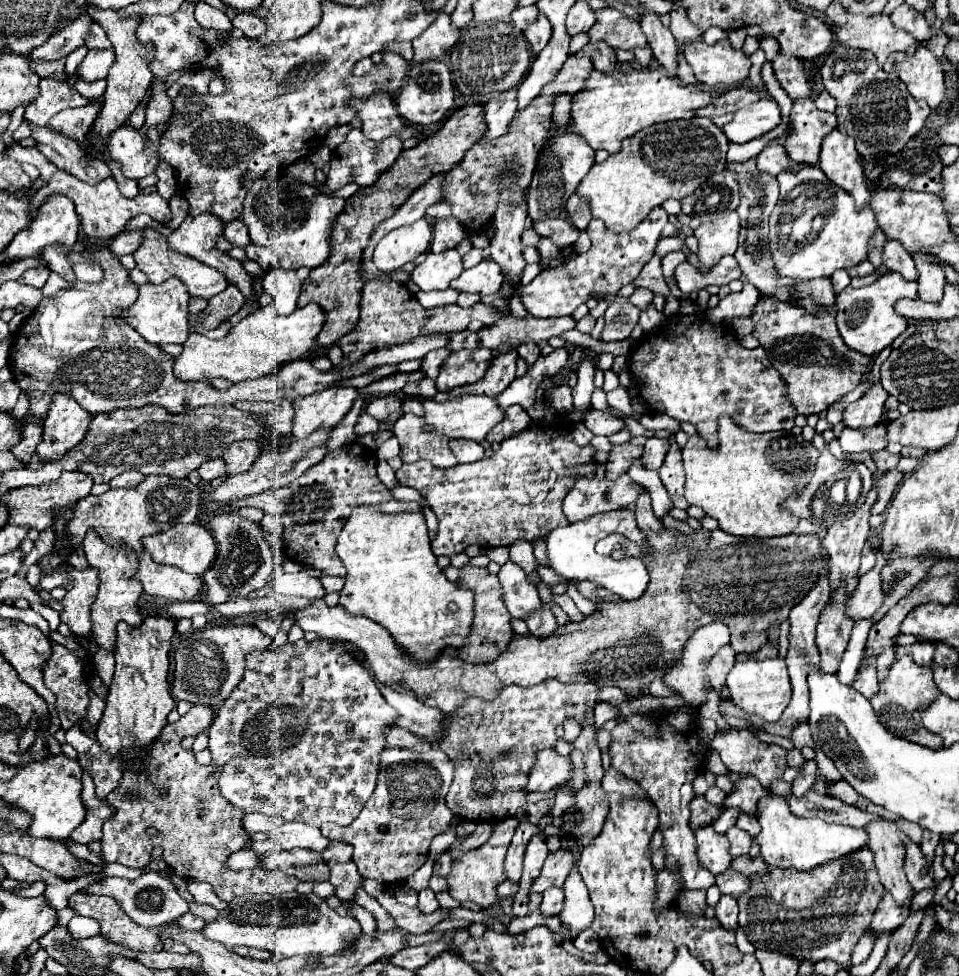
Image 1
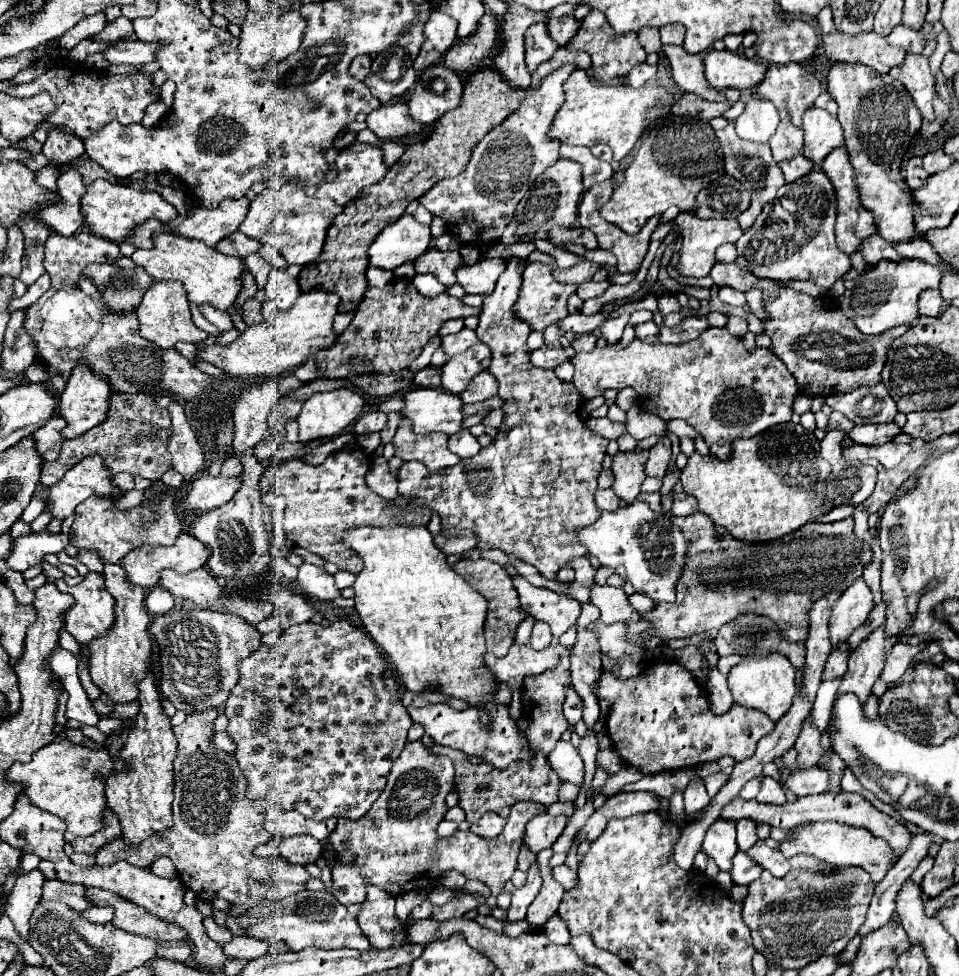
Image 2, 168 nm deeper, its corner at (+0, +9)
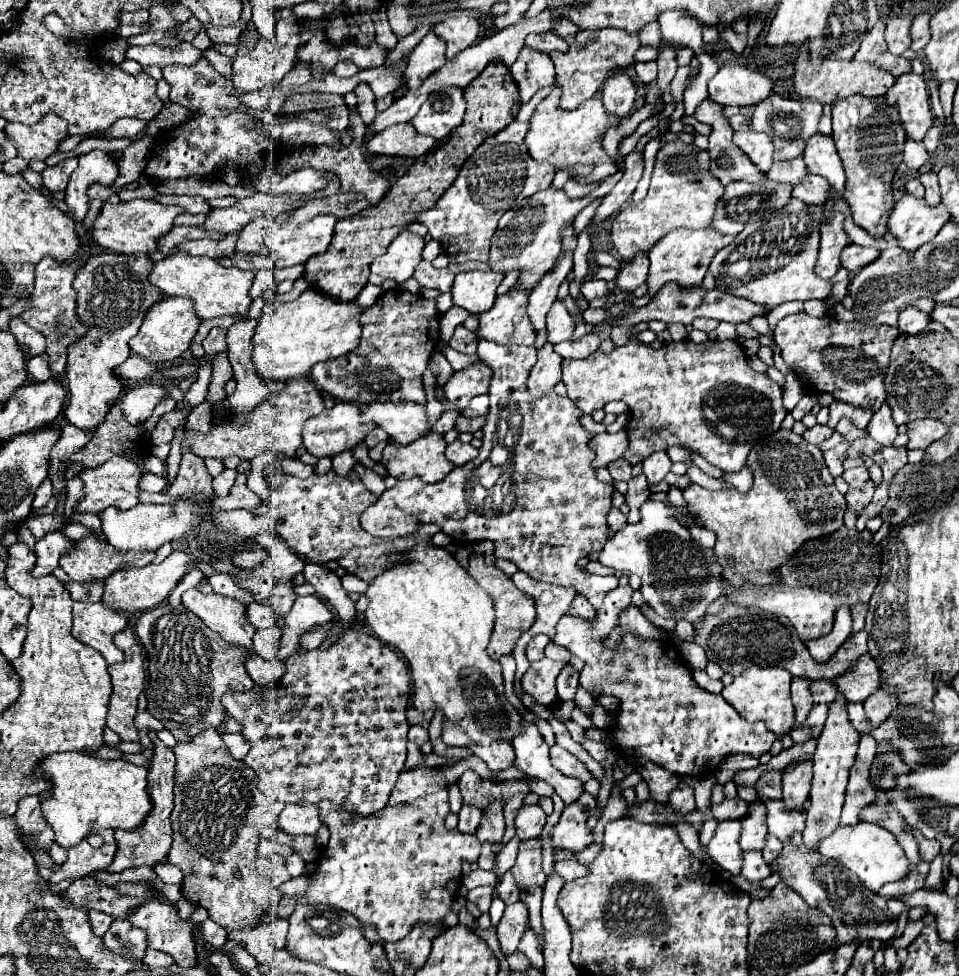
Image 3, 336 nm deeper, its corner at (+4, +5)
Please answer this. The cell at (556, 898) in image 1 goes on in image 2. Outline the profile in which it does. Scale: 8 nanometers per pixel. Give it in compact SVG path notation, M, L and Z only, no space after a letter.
M564 864L558 866L558 868L554 868L552 874L554 874L554 880L556 880L564 890L574 888L574 884L576 884L576 874L574 874L572 870L568 870Z

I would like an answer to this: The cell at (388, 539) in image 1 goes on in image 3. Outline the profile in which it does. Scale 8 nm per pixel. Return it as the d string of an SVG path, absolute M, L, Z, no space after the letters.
M420 544L416 550L406 552L404 558L404 564L396 564L370 584L366 592L370 598L364 612L366 622L384 644L398 648L408 660L414 686L414 708L420 714L426 710L442 710L444 744L450 748L468 748L472 754L482 758L492 772L506 770L516 758L512 738L522 732L522 714L504 696L500 662L492 660L486 652L496 618L494 602L444 548Z

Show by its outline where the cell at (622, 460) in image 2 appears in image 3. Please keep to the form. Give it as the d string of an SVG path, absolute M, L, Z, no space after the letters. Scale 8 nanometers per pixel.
M636 476L628 482L628 496L626 496L626 504L630 506L630 514L628 514L628 522L630 524L638 524L640 522L640 506L650 498L650 490L648 490L648 482L646 476Z

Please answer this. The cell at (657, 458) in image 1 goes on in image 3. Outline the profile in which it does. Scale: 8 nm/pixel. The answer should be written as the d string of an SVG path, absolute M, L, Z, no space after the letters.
M654 452L642 464L644 464L644 474L646 474L648 484L660 484L672 466L666 452Z

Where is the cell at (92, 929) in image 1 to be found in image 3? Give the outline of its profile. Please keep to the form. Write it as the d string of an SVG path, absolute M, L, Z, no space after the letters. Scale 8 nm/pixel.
M90 910L90 924L92 924L92 930L96 936L104 936L106 930L110 928L112 924L112 916L108 916L106 912L98 912L98 910Z

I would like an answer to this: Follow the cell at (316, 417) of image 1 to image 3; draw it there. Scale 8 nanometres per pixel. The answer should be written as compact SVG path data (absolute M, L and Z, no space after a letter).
M338 402L334 408L324 410L322 416L306 422L302 438L308 454L316 458L334 458L362 444L372 428L374 424L360 424L360 408L356 404Z

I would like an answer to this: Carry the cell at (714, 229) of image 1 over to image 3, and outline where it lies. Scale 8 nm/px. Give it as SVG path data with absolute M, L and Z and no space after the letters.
M706 228L706 230L674 230L670 232L666 238L662 238L652 250L650 250L650 272L648 272L648 296L654 298L656 292L668 284L674 282L680 288L692 288L692 286L700 286L704 280L704 274L714 258L714 254L718 250L722 250L726 244L730 244L734 240L734 236L726 236L716 232L714 228Z

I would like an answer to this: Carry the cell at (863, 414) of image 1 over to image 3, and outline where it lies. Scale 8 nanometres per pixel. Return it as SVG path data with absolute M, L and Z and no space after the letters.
M816 424L814 428L810 428L810 430L806 430L804 434L802 434L802 438L806 440L806 442L810 442L810 444L816 444L816 446L820 446L826 438L830 438L834 432L828 428L828 426L820 426L820 424Z

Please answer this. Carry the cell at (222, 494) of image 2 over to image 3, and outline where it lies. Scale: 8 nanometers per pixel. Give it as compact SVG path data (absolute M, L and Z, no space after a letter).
M180 498L174 504L138 504L130 510L120 508L106 508L100 514L100 528L108 544L116 550L140 550L140 552L156 552L162 544L178 540L184 532L204 520L204 508L198 500Z

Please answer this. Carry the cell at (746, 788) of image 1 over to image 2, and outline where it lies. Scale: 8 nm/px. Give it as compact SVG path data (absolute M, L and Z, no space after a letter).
M764 776L756 800L758 800L758 802L784 804L784 802L786 802L786 796L784 796L784 790L782 790L782 784L778 784L776 780L772 780L770 776Z

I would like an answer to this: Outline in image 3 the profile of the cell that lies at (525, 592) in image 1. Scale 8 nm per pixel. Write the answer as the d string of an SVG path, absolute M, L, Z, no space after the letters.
M620 576L620 586L606 594L604 604L598 608L598 616L594 620L584 620L578 616L562 616L558 622L558 634L554 638L556 644L568 648L574 656L582 658L586 662L584 670L580 672L580 684L590 694L612 694L620 698L620 716L616 720L616 730L612 732L614 742L632 756L642 756L646 760L658 762L661 767L673 774L681 776L701 776L710 774L718 768L718 764L734 752L744 752L754 758L760 758L764 752L770 750L776 736L766 730L766 724L762 722L746 722L738 712L720 696L710 694L702 690L694 678L692 670L686 668L680 662L678 648L670 646L670 640L640 640L634 632L622 630L618 650L608 648L606 640L612 636L612 632L618 632L620 614L630 606L632 588L628 582L628 576Z

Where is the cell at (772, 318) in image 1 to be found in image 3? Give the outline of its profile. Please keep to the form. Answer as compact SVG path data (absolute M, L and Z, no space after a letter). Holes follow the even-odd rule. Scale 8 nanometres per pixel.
M806 312L786 316L774 328L774 340L782 350L784 362L788 362L802 382L812 384L818 392L828 392L836 400L846 402L854 408L878 412L886 400L884 376L890 364L892 342L866 342L850 348L822 348L822 324L820 320L808 318ZM848 368L848 370L846 370ZM868 384L868 386L866 386Z

